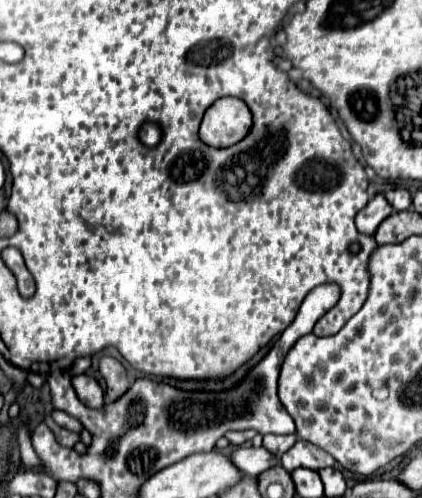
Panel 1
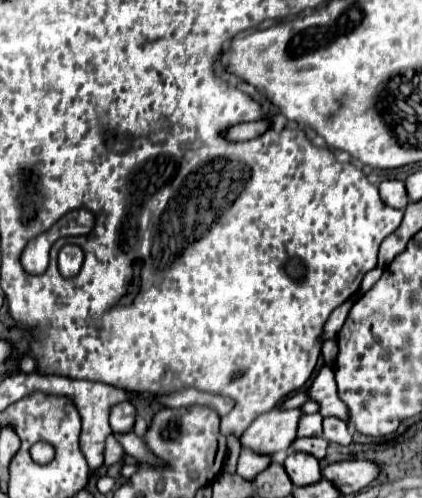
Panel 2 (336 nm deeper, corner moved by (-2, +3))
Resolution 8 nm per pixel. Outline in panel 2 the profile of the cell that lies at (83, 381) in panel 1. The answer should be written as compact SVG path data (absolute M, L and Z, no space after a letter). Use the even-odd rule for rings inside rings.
M128 401L112 405L112 409L110 409L110 427L112 427L112 431L114 433L130 431L132 425L134 425L134 415L136 415L136 409Z

